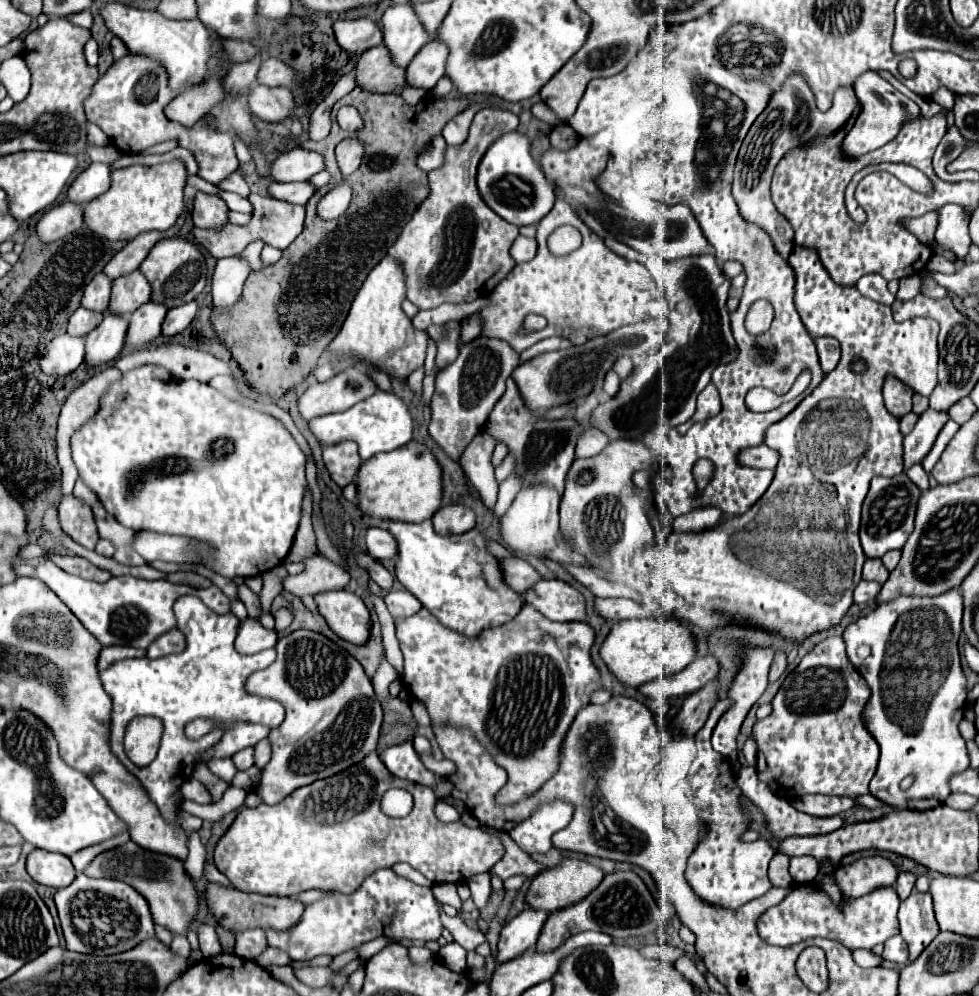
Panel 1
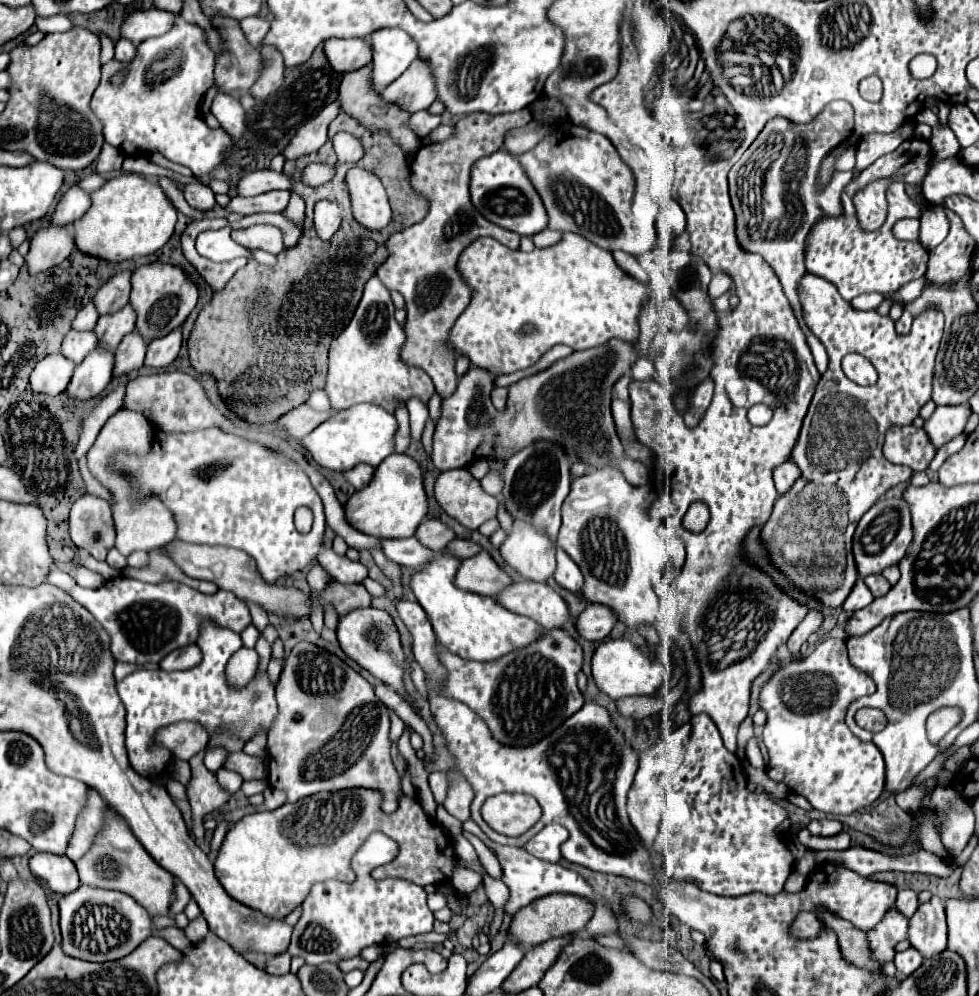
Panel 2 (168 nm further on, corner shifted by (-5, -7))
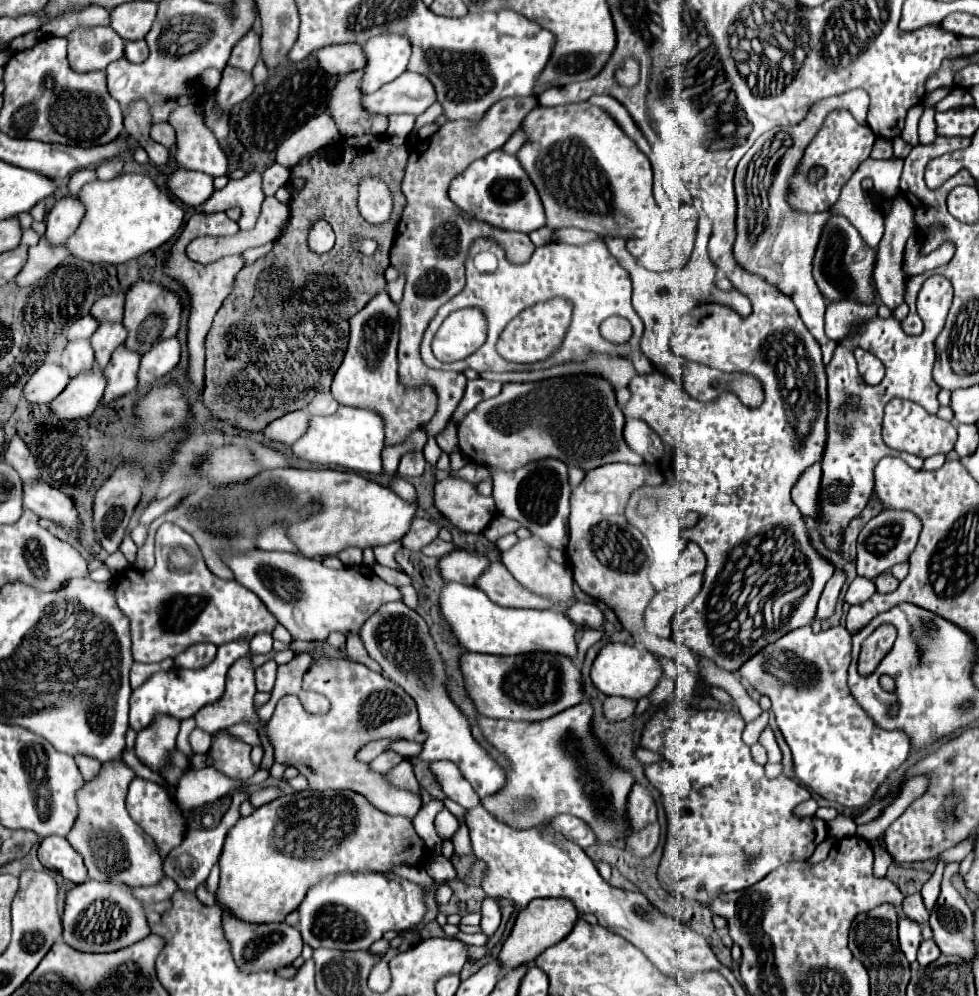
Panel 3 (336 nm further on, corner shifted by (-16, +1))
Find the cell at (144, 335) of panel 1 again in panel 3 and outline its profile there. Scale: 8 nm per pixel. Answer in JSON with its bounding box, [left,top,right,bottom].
[100,345,140,405]

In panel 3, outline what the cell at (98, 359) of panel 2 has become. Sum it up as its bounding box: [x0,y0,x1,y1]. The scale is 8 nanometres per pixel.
[50,367,106,421]

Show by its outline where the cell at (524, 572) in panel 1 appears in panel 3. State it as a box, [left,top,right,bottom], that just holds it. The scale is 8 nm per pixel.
[438,551,488,585]

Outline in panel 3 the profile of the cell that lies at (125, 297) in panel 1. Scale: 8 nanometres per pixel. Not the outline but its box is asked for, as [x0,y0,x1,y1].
[90,325,126,369]

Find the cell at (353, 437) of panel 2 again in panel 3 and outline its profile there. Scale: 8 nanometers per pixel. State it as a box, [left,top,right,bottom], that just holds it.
[292,407,384,475]

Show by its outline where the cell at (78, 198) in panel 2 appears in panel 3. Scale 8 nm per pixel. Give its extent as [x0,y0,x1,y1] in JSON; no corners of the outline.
[44,195,84,247]

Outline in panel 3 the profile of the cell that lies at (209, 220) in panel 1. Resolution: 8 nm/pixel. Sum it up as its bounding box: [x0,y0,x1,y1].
[168,171,214,207]

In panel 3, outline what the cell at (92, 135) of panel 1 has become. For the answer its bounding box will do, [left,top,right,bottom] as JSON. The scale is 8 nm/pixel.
[96,159,122,179]

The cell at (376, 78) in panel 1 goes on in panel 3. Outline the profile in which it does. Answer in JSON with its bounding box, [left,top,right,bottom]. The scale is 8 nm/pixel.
[328,71,388,137]

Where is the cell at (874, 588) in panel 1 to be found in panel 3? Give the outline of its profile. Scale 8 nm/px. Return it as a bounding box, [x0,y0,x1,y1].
[844,577,876,605]

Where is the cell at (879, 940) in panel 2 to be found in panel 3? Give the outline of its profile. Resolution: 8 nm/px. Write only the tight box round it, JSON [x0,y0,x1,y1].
[898,917,922,963]

